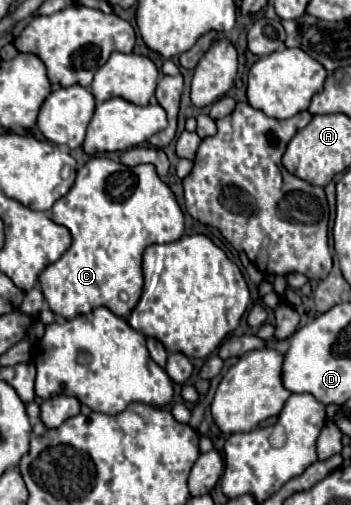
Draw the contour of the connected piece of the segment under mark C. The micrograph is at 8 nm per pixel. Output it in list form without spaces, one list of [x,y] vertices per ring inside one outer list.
[[[92,157],[84,167],[78,169],[72,189],[54,203],[50,219],[70,229],[72,245],[56,263],[48,265],[40,273],[38,281],[50,309],[64,319],[72,319],[80,313],[90,313],[96,307],[108,307],[114,315],[128,319],[142,295],[142,251],[154,243],[178,241],[184,233],[182,209],[170,187],[158,177],[156,167],[128,167],[108,157]]]

